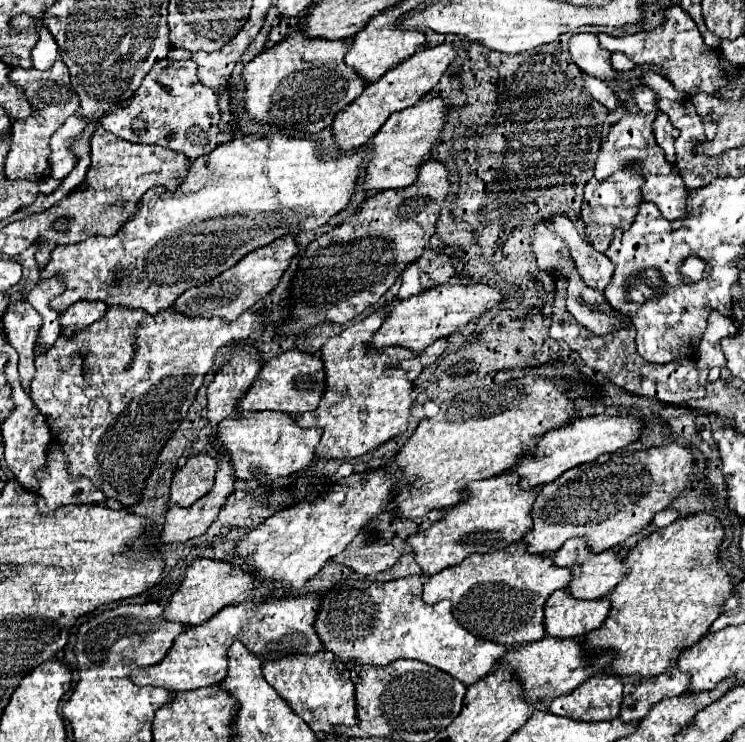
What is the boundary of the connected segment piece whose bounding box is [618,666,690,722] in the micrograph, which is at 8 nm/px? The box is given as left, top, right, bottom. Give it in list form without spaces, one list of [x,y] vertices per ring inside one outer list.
[[[676,666],[648,680],[638,674],[624,678],[624,700],[618,718],[622,722],[642,720],[656,702],[680,696],[688,688],[688,680],[688,674],[680,672]]]

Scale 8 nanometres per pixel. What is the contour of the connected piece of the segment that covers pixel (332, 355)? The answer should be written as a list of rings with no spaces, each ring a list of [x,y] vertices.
[[[378,310],[370,314],[368,318],[360,320],[358,324],[342,330],[340,334],[332,336],[324,346],[322,346],[322,362],[324,362],[324,372],[326,372],[326,390],[324,396],[318,404],[316,410],[300,414],[298,424],[300,426],[318,426],[322,428],[322,438],[320,444],[316,446],[316,458],[358,458],[380,444],[388,442],[392,436],[398,436],[406,430],[408,424],[408,408],[412,404],[410,390],[412,382],[406,378],[406,372],[398,368],[398,358],[402,348],[372,348],[368,342],[372,340],[372,334],[382,326],[386,318],[386,310]]]

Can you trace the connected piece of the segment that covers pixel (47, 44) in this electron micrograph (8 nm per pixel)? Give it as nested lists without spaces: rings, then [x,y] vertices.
[[[42,26],[42,30],[38,28],[38,32],[40,36],[36,46],[32,48],[32,62],[34,62],[34,68],[48,68],[58,58],[58,44],[52,40],[52,34],[48,32],[46,26]]]

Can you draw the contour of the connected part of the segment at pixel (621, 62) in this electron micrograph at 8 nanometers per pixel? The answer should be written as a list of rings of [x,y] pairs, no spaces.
[[[614,52],[612,58],[610,58],[610,62],[612,62],[612,68],[618,70],[618,72],[624,72],[624,70],[632,70],[634,68],[632,60],[628,60],[628,56],[624,56],[620,52]]]

